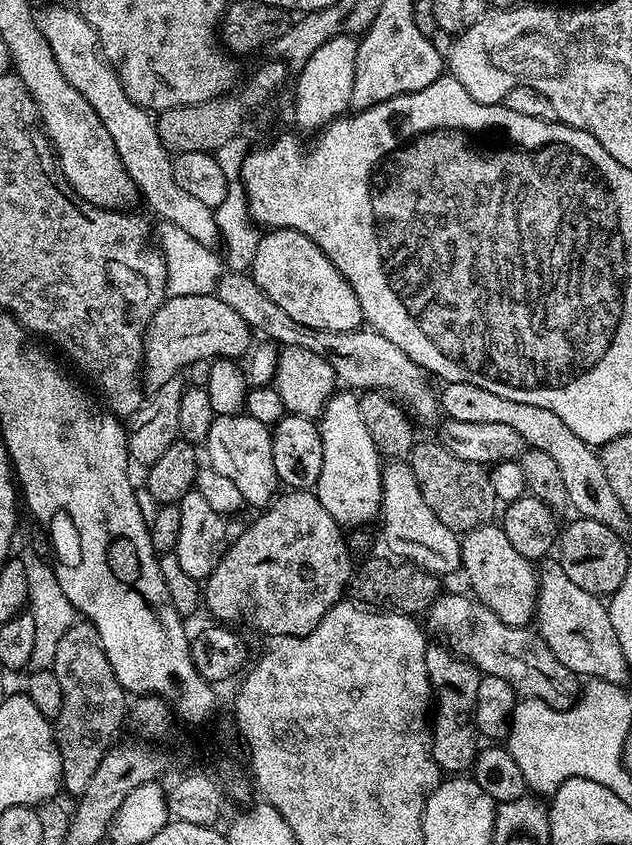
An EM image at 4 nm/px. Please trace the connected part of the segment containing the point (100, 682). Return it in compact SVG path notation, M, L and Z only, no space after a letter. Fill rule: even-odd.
M87 622L73 624L63 635L51 669L62 686L62 710L54 721L54 739L62 762L60 783L65 793L79 798L103 756L117 743L126 693L106 658L96 627Z

